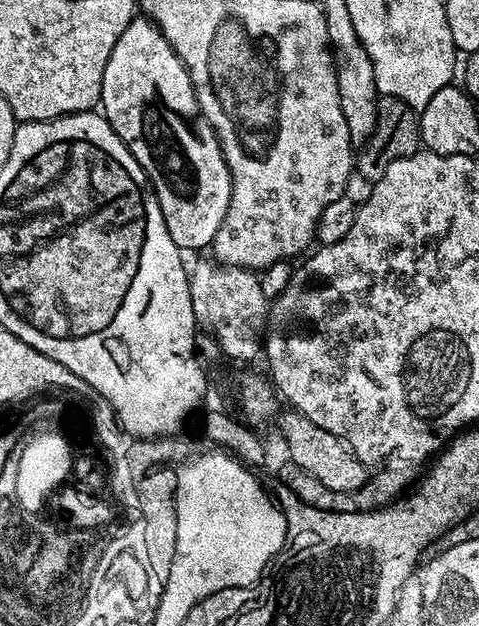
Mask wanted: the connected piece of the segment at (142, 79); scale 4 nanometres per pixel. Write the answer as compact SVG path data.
M135 16L128 28L124 28L124 36L116 40L116 48L112 48L112 56L108 56L108 68L104 68L100 110L146 174L160 204L168 236L178 245L178 249L183 252L202 250L205 246L207 249L213 243L227 212L230 174L217 141L209 137L201 138L194 131L198 101L190 83L190 73L149 18Z

